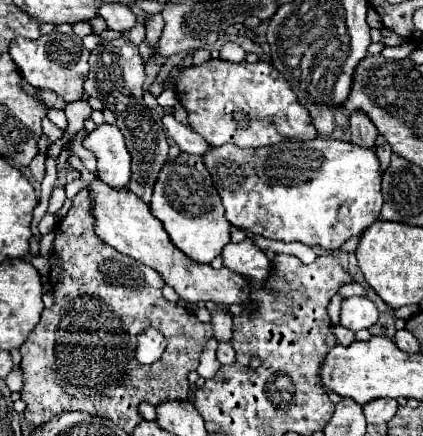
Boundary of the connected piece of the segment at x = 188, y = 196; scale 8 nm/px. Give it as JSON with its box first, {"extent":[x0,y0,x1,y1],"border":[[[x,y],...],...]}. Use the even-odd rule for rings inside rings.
{"extent":[150,152,230,264],"border":[[[182,152],[176,160],[168,160],[164,164],[154,186],[150,210],[162,222],[172,244],[194,262],[210,264],[230,242],[230,224],[202,156]]]}

